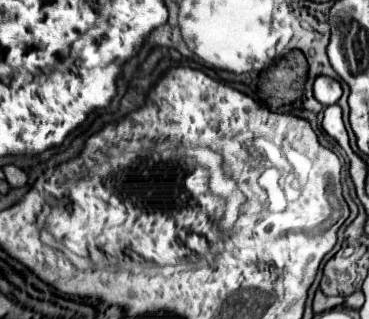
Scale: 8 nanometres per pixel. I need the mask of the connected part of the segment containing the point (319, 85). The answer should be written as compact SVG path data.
M318 76L314 82L314 98L322 104L322 106L332 106L340 100L342 96L342 86L338 80L330 78L330 76Z

